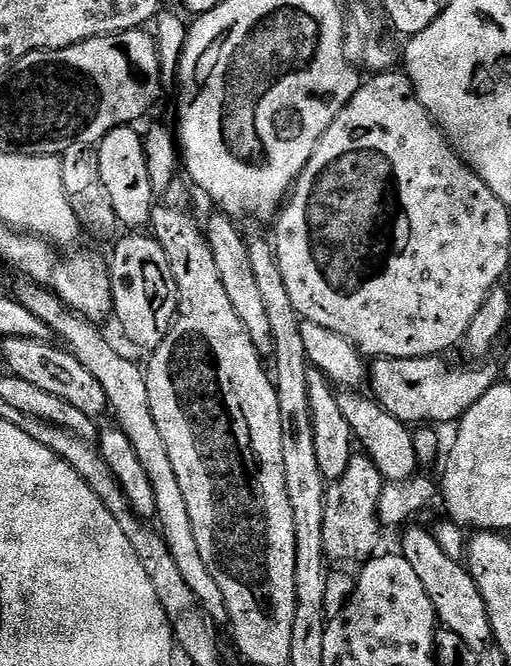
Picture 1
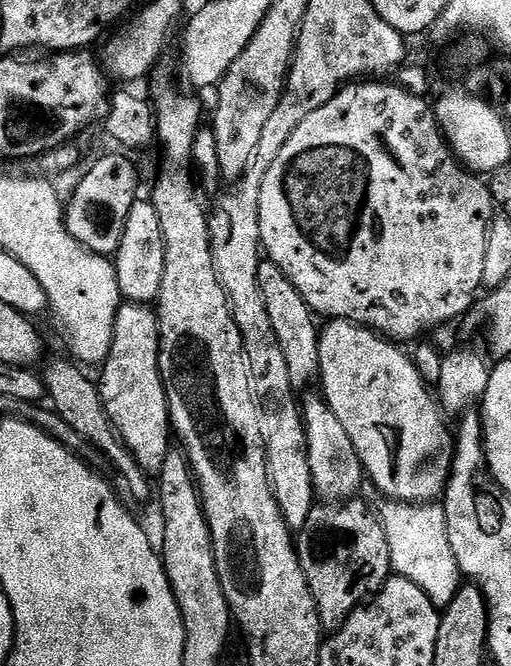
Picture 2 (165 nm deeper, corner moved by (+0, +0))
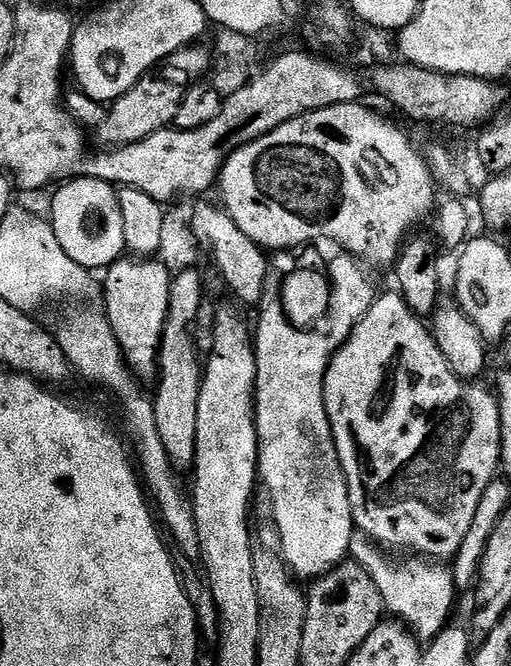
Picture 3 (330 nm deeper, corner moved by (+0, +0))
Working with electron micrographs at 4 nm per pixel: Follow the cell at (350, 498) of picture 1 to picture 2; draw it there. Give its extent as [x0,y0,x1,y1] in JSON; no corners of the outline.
[296,498,392,634]

